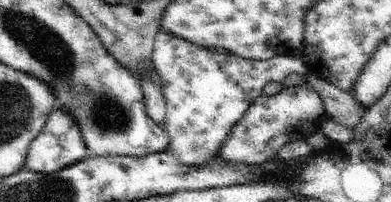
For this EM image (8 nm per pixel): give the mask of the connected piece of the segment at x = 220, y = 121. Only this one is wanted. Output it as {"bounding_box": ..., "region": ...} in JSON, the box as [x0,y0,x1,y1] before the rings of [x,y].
{"bounding_box":[153,30,309,166],"region":[[[162,30],[155,35],[153,64],[162,78],[162,86],[165,87],[162,93],[167,105],[167,114],[162,127],[169,137],[169,147],[166,150],[176,154],[179,162],[186,166],[204,166],[211,157],[219,154],[220,147],[230,130],[240,121],[251,103],[263,94],[266,83],[281,82],[290,73],[299,73],[303,76],[309,73],[300,55],[276,56],[269,60],[249,60],[236,54],[200,47]]]}

